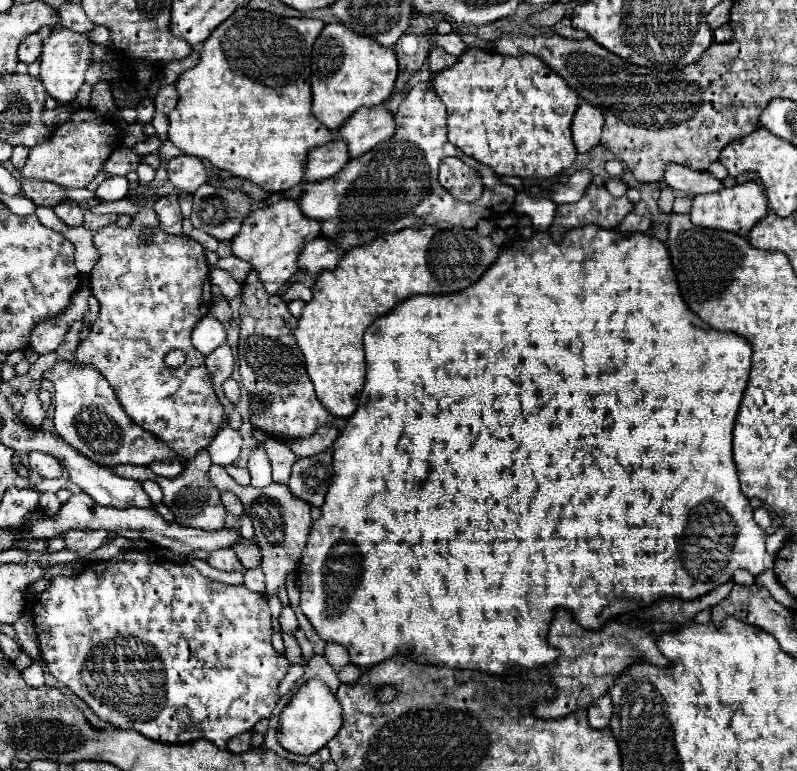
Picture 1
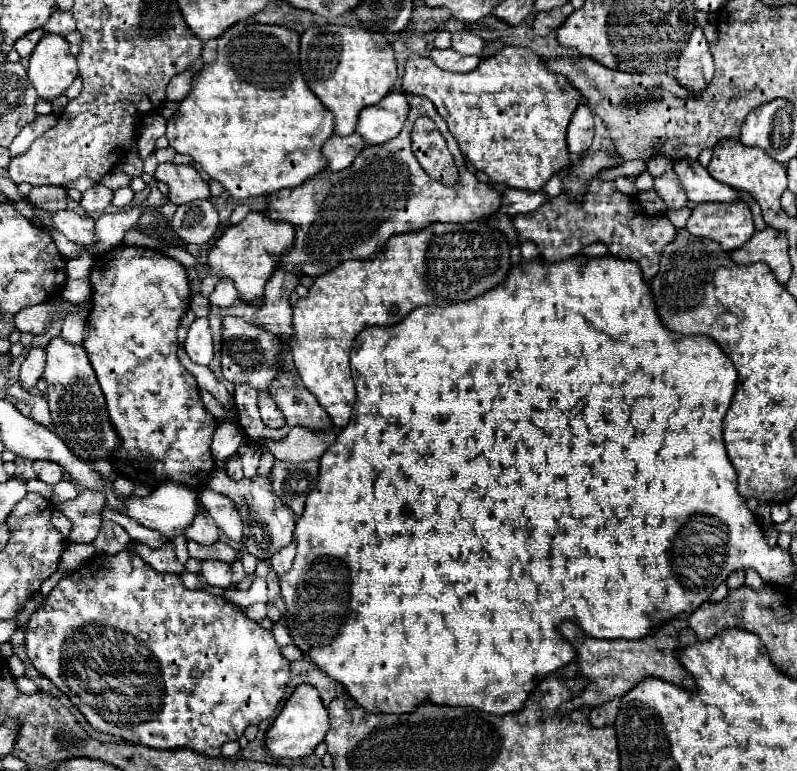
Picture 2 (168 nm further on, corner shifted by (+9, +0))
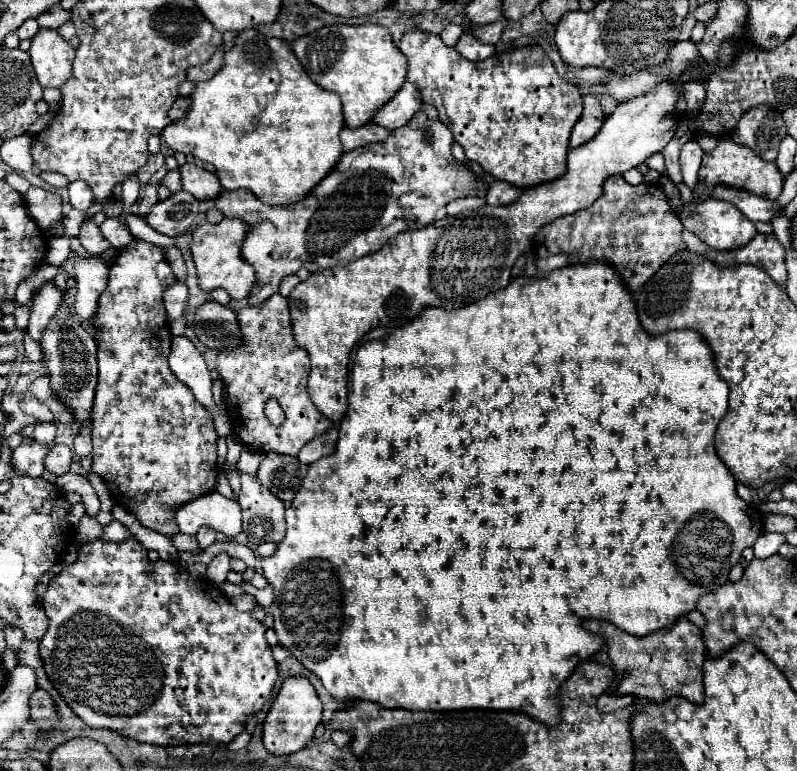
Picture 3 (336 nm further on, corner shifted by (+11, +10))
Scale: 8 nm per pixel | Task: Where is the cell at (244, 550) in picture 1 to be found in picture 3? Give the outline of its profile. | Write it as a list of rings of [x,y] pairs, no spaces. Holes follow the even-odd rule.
[[[181,532],[173,536],[173,544],[175,544],[177,550],[185,550],[185,552],[193,552],[193,554],[203,552],[203,550],[199,548],[195,536],[187,536],[187,534],[181,534]]]

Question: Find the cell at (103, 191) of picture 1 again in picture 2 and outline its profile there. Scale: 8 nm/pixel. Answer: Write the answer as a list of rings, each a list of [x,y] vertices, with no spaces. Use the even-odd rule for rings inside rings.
[[[97,184],[81,194],[79,204],[85,212],[103,212],[111,204],[111,200],[113,200],[113,192],[103,184]]]

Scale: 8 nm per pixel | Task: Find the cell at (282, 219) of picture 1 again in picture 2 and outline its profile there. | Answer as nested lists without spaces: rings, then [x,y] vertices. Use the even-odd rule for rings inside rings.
[[[249,212],[243,222],[225,228],[223,234],[213,242],[207,254],[209,274],[201,280],[201,294],[209,296],[219,278],[229,278],[245,304],[257,300],[263,296],[265,282],[277,270],[277,266],[273,266],[273,258],[277,258],[277,254],[281,254],[289,242],[293,242],[293,226],[287,226],[285,222],[269,222],[269,218],[265,218],[261,212]]]

